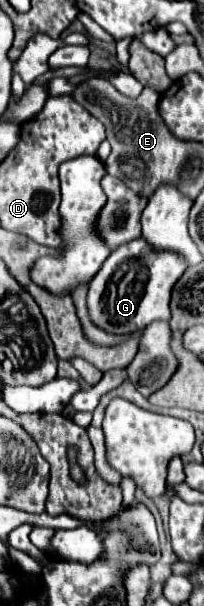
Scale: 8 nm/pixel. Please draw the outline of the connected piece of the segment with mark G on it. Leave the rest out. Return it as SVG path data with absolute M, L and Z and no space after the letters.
M142 238L122 244L90 282L86 304L92 324L108 334L136 334L154 320L168 320L170 290L186 268L182 258L170 252L154 252Z

